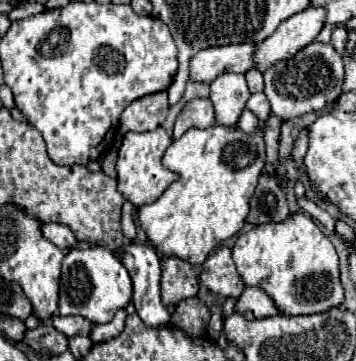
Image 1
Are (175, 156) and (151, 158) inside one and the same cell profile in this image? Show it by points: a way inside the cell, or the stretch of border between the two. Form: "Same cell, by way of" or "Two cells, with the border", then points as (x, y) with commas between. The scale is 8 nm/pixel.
Two cells, with the border (160, 197), (173, 182), (178, 180), (176, 172), (163, 166), (163, 156), (167, 148), (173, 143), (173, 140)

